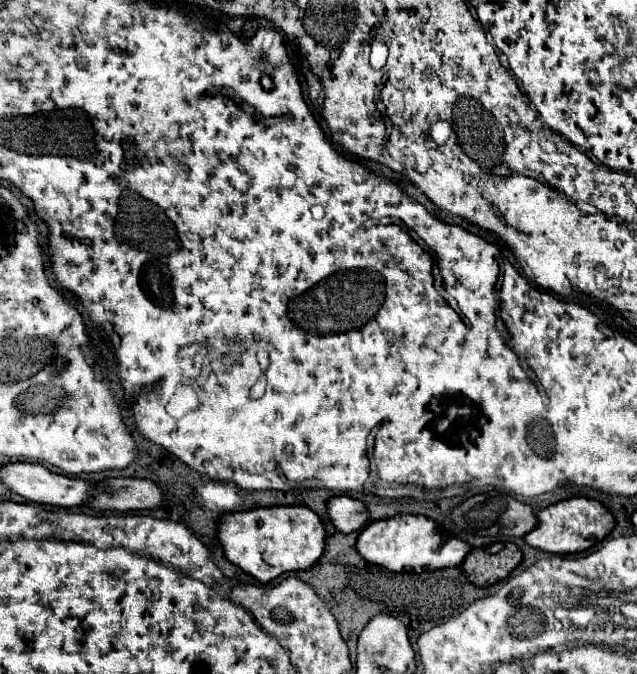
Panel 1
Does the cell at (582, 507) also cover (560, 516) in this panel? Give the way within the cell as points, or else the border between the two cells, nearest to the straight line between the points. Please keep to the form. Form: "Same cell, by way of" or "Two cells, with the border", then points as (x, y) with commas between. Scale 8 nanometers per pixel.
Same cell, by way of (570, 509)

